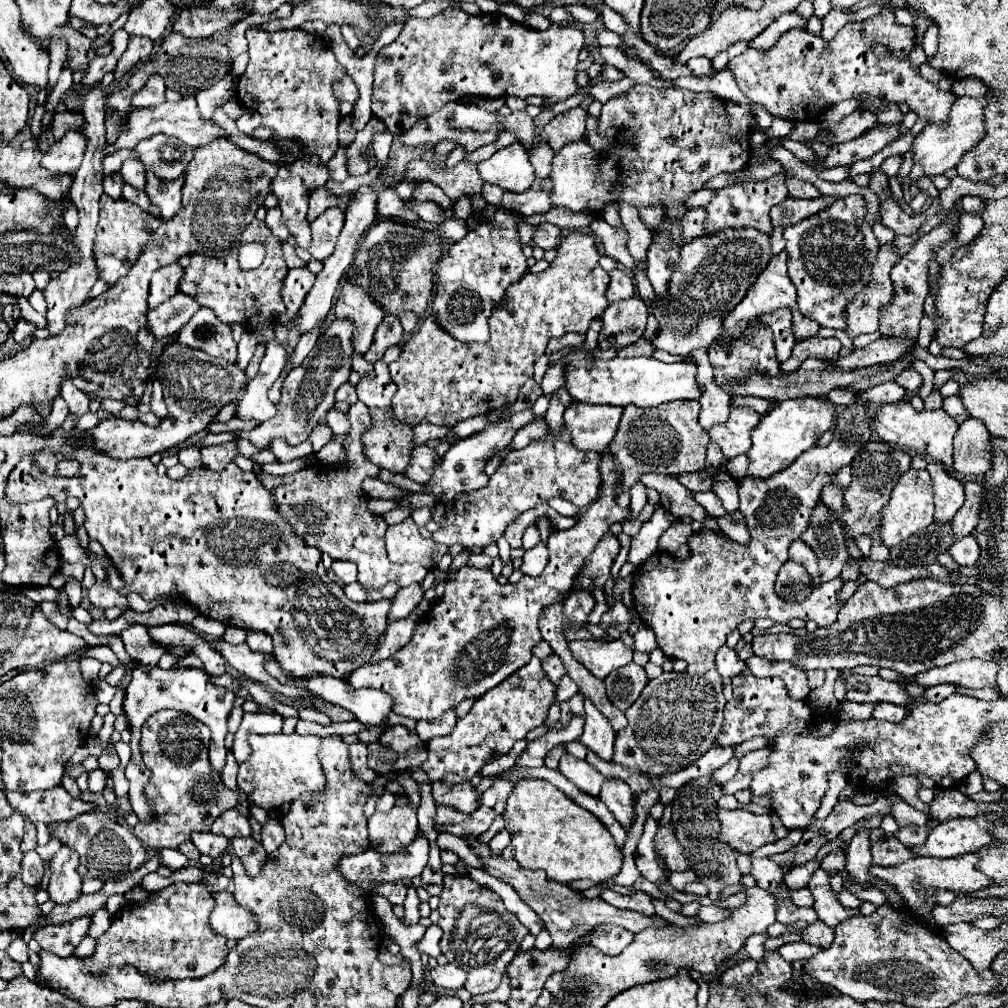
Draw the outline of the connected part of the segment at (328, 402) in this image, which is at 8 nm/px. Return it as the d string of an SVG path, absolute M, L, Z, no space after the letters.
M334 319L332 325L324 331L324 335L320 335L312 353L302 361L302 365L292 369L286 375L284 385L282 385L282 397L280 397L280 403L276 405L276 415L264 423L260 423L252 431L238 431L238 435L248 439L260 451L268 449L276 437L284 439L288 445L300 445L302 441L306 441L310 437L312 429L332 409L336 389L342 383L346 383L346 379L350 375L350 355L354 353L352 341L350 341L352 331L354 331L352 321Z

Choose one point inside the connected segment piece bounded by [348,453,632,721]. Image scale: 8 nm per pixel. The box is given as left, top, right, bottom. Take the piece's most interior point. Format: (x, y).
(480, 632)

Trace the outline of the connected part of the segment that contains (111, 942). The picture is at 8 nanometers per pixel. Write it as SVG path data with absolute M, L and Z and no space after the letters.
M170 883L154 891L154 897L128 903L114 913L108 931L98 937L96 951L84 957L84 969L92 975L102 975L108 965L134 965L152 981L200 979L216 971L228 955L226 937L212 933L208 925L212 909L214 897L202 885Z

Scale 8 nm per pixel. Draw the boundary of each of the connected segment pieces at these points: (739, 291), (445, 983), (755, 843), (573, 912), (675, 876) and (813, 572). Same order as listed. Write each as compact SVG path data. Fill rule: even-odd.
M724 229L692 239L682 247L680 257L680 269L672 273L668 295L664 299L656 297L654 301L660 335L652 345L672 355L688 355L698 347L710 347L714 343L726 313L744 299L756 277L772 259L770 235L758 229ZM692 327L696 327L696 335L690 335Z
M448 963L448 965L436 965L430 969L430 979L434 985L444 989L460 989L466 981L464 969Z
M718 809L720 835L718 841L740 853L754 853L766 843L774 843L776 835L768 815L754 815L748 811Z
M470 837L470 839L466 839L466 841L468 841L470 845L474 845L474 847L478 849L478 853L482 855L484 869L486 869L490 875L494 875L496 879L502 879L502 881L510 883L510 885L516 889L516 893L522 897L522 901L528 903L528 905L540 915L540 919L544 921L544 927L546 927L546 929L550 931L550 935L552 935L552 947L554 947L554 949L566 949L566 947L570 947L578 937L586 935L586 933L588 933L594 925L598 925L598 923L620 925L620 927L624 927L624 929L628 929L628 931L632 931L632 933L640 933L640 931L644 931L644 929L648 929L648 927L654 927L654 929L658 927L658 929L660 929L660 927L666 927L666 925L668 925L668 923L666 923L664 919L660 919L658 915L648 917L648 915L642 915L642 913L638 913L638 911L616 909L616 907L608 905L606 901L602 901L600 897L588 901L588 899L584 899L578 891L570 889L568 885L560 885L560 883L548 881L548 879L544 877L544 873L540 873L540 871L528 871L528 869L520 867L514 859L512 859L512 861L506 861L502 855L500 855L500 857L492 857L488 845L482 845L482 843L480 843L478 839L474 839L474 837Z
M692 869L682 871L682 873L670 873L670 877L668 877L668 883L670 883L676 891L684 891L684 887L686 887L688 883L696 883L696 881L698 881L698 877L692 873Z
M802 539L792 541L792 545L790 545L790 559L802 563L802 565L806 567L806 571L810 573L814 585L818 583L818 579L820 579L820 569L818 569L816 553L814 553L814 551L812 551L812 549L802 541Z

